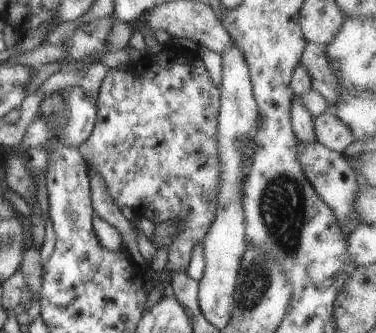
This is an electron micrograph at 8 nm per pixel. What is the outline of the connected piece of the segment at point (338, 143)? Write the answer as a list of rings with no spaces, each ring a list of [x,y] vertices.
[[[329,110],[314,118],[314,131],[317,141],[340,153],[356,140],[349,125]]]

